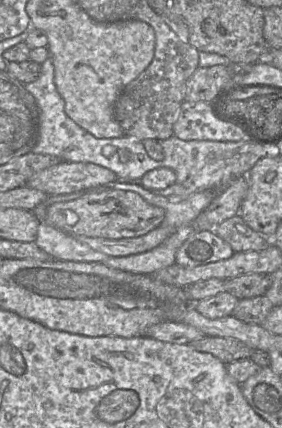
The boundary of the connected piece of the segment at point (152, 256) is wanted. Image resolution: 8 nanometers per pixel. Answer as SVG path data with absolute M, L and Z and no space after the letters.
M192 224L183 225L150 251L122 257L110 256L109 259L97 263L134 274L153 275L158 270L175 264L178 249L194 233L196 232Z

